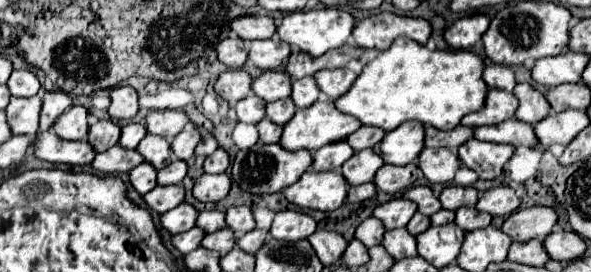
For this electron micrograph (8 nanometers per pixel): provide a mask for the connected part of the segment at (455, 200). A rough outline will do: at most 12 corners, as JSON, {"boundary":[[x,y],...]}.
{"boundary":[[449,185],[441,193],[443,209],[475,207],[477,189]]}

